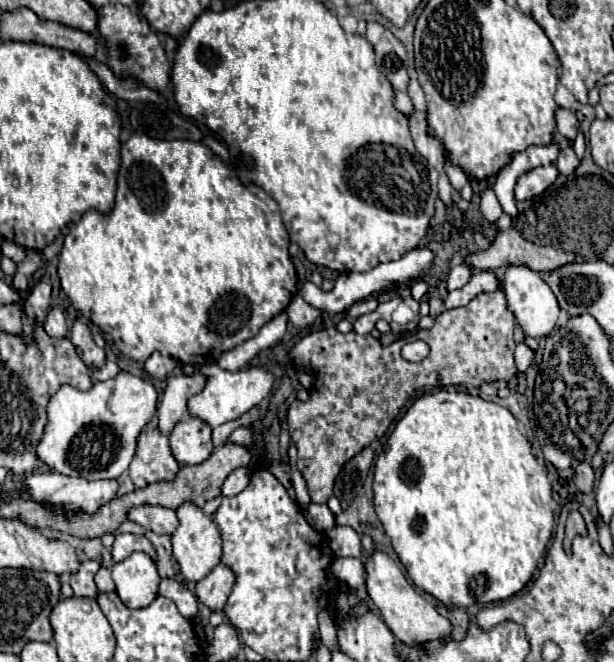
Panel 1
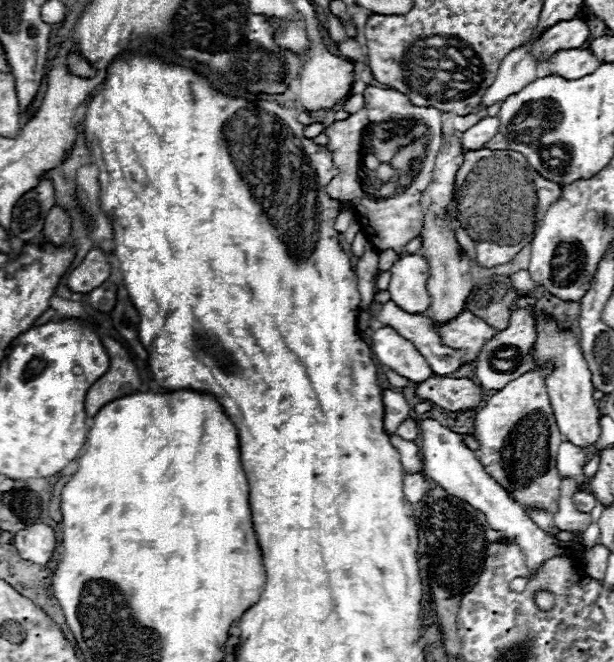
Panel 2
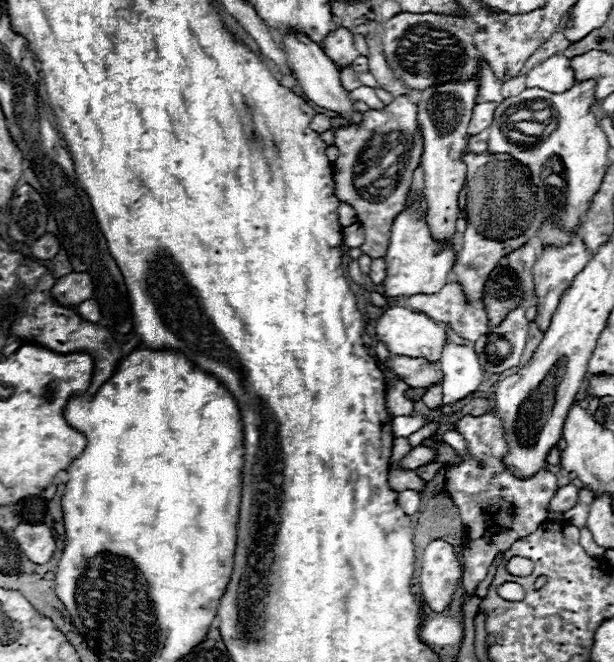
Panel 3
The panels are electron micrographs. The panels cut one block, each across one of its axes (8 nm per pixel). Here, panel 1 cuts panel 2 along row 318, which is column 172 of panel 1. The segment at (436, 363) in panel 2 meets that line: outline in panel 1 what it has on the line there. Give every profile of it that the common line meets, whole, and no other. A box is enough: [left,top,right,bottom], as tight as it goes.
[158,368,204,434]

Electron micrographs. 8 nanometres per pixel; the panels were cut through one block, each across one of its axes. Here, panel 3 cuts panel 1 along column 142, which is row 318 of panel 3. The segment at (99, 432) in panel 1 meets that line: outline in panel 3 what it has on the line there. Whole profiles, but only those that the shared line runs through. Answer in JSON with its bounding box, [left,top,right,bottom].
[376,306,446,362]

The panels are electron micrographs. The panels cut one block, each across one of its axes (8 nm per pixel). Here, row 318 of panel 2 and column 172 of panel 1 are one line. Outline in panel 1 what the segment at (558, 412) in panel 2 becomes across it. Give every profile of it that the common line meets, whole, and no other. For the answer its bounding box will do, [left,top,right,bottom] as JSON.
[172,502,222,582]

